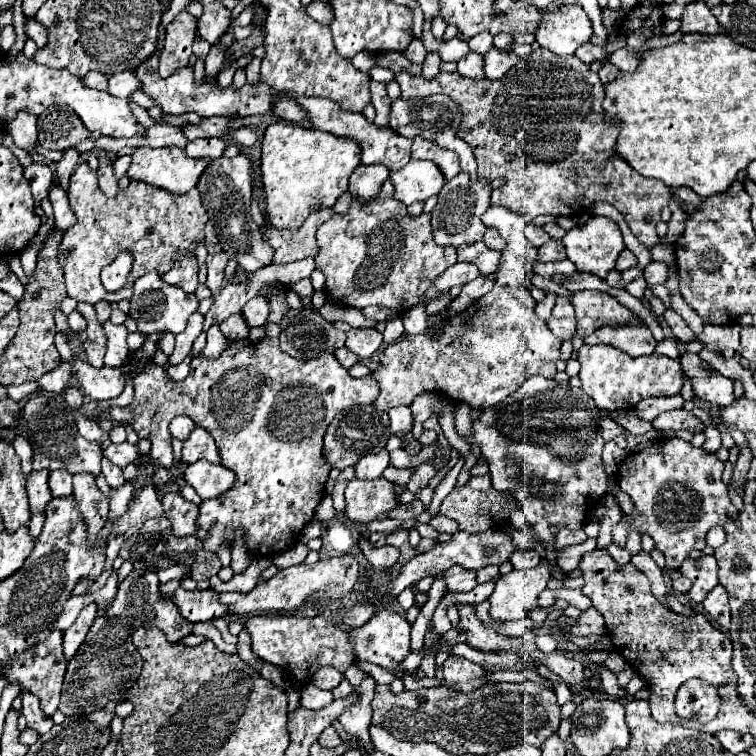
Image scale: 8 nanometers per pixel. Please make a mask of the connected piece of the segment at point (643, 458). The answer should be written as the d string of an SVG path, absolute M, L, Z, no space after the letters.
M679 438L657 440L641 452L629 452L619 466L617 476L621 490L631 496L637 512L625 516L619 526L615 526L613 543L624 548L627 532L633 526L637 532L649 534L655 540L655 546L665 554L667 568L677 570L691 550L705 548L705 534L713 526L725 524L739 514L729 502L729 494L725 494L721 474L723 462L715 454L703 448L693 448Z

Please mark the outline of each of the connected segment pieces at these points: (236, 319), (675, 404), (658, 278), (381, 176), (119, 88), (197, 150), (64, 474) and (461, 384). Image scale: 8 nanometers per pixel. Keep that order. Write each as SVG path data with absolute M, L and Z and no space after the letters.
M233 314L229 320L221 322L221 332L227 336L227 338L249 338L249 326L243 318L243 314Z
M677 394L677 396L669 396L669 398L645 398L633 408L633 412L637 418L652 422L657 414L661 414L665 410L681 408L681 406L683 406L683 398L681 398L681 394Z
M651 262L643 270L643 278L647 284L663 284L667 280L667 264L665 262Z
M357 166L349 180L349 194L353 198L361 198L363 202L373 200L383 184L383 180L389 176L387 166Z
M125 70L125 72L113 74L109 78L107 92L117 96L117 98L131 98L139 90L141 90L141 82L139 82L139 78L135 76L133 70Z
M197 138L185 148L189 158L219 158L223 156L225 142L221 138Z
M67 470L49 472L49 488L53 496L71 496L71 474Z
M489 206L489 210L481 218L485 226L495 226L501 238L505 240L505 248L501 252L501 262L495 272L495 288L473 302L467 310L457 314L445 314L437 312L435 318L427 316L427 328L425 332L417 336L403 336L389 346L385 346L379 354L379 366L369 376L379 382L379 396L375 398L373 406L381 412L387 412L395 406L411 406L413 400L423 392L435 392L441 396L447 396L451 402L465 402L471 408L493 408L501 400L505 400L525 378L533 374L541 374L545 378L555 376L555 364L559 360L559 348L561 340L557 340L547 324L537 318L535 314L535 300L531 296L531 278L535 276L533 264L537 260L537 248L527 240L525 236L525 220L505 208Z

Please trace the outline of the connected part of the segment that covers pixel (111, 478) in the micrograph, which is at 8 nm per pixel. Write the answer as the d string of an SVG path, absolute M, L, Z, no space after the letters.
M103 456L103 460L101 460L101 472L103 472L103 476L107 478L107 484L109 484L109 486L117 488L117 486L125 484L125 478L121 476L121 474L123 474L121 468L119 468L119 466L113 466L113 462L109 462L109 458L105 458L105 456Z

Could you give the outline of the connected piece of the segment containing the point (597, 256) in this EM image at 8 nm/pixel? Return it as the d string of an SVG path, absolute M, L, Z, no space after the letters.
M593 216L585 224L567 230L567 234L561 238L561 242L567 250L567 258L577 266L579 272L591 272L599 278L605 278L607 272L615 268L615 260L625 248L619 226L605 216Z

